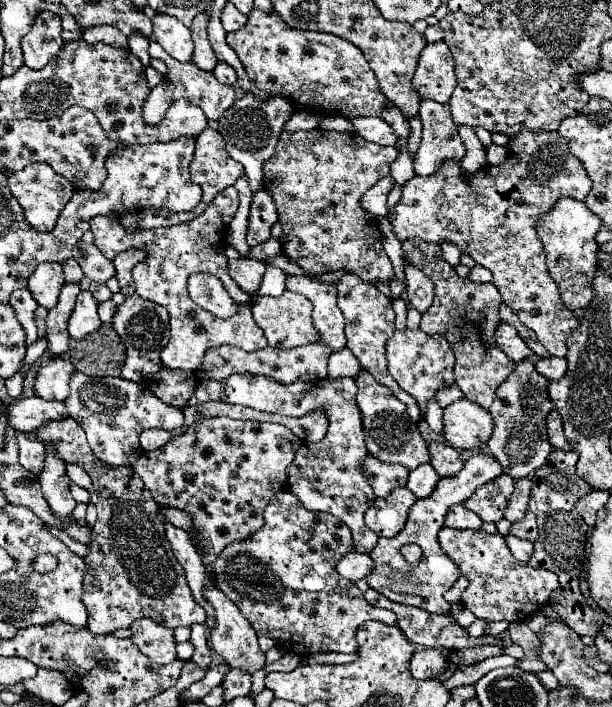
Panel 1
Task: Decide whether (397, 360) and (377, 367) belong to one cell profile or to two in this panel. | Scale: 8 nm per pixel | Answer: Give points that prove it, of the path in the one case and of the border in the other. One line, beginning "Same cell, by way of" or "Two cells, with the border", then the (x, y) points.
Two cells, with the border (395, 330), (386, 343), (388, 371), (396, 380), (396, 383), (418, 402), (421, 413)

